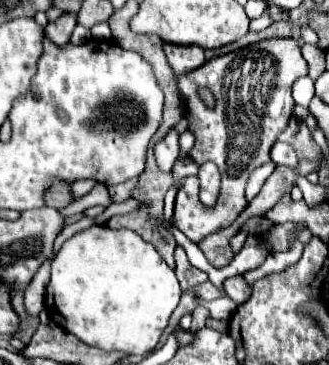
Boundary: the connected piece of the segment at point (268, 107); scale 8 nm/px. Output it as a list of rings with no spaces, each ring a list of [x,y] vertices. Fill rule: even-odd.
[[[267,39],[261,43],[255,43],[251,47],[215,57],[211,61],[207,61],[199,71],[191,71],[191,75],[183,75],[177,77],[179,89],[187,101],[187,119],[189,119],[189,129],[195,133],[197,141],[195,147],[189,151],[189,159],[199,163],[205,161],[213,161],[219,171],[221,171],[221,193],[217,197],[217,203],[211,209],[197,209],[197,205],[189,205],[189,202],[198,202],[198,207],[204,205],[199,201],[199,179],[197,176],[185,178],[179,187],[177,199],[175,199],[175,225],[181,233],[185,233],[193,243],[199,243],[201,239],[205,239],[211,233],[217,233],[223,227],[229,227],[237,215],[245,209],[247,201],[245,201],[245,185],[249,175],[261,167],[263,163],[269,161],[269,151],[271,145],[275,143],[275,139],[279,137],[279,133],[283,133],[287,129],[287,123],[293,115],[293,97],[291,97],[291,87],[293,83],[307,75],[307,63],[301,57],[299,45],[293,39]],[[205,87],[215,95],[215,107],[207,107],[201,97],[199,97],[199,89]]]

